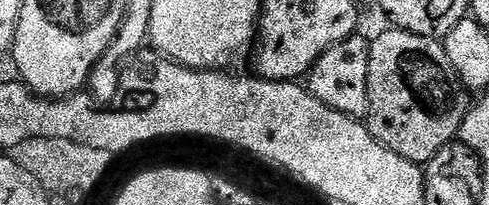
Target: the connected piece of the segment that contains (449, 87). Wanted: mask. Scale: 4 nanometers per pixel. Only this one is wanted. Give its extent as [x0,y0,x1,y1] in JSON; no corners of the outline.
[367,28,469,164]

